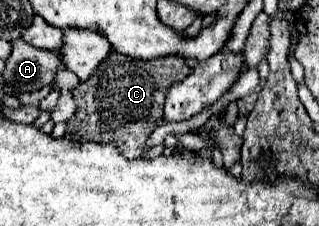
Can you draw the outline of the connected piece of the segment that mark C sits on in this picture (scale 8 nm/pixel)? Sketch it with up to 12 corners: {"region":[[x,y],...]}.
{"region":[[112,51],[72,91],[66,133],[140,159],[182,57]]}

